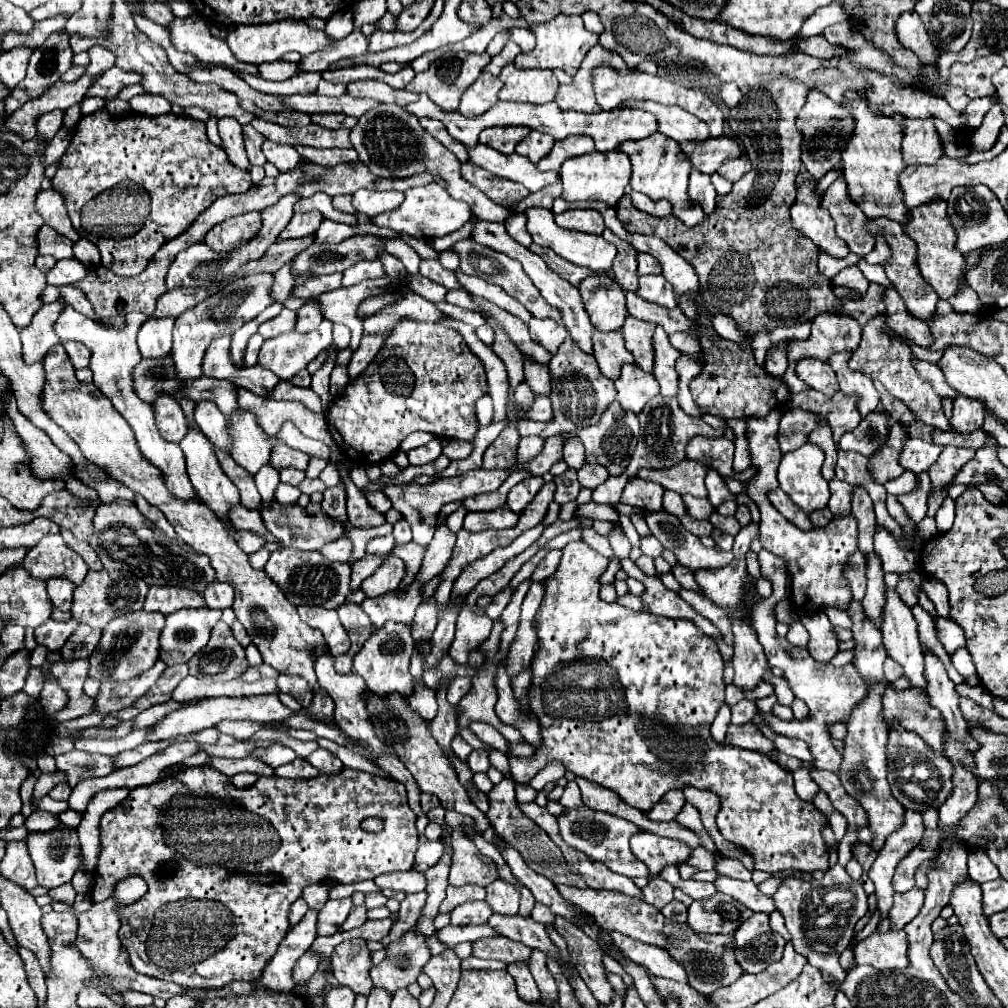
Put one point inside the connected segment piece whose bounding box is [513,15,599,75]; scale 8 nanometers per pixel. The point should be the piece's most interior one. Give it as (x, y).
(563, 43)

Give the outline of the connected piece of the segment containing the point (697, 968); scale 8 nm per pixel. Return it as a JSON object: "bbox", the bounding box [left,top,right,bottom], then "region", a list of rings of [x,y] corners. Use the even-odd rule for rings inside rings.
{"bbox":[565,887,743,995],"region":[[[567,887],[565,899],[579,905],[587,913],[591,913],[595,917],[597,925],[605,931],[615,929],[641,943],[663,947],[671,957],[677,959],[677,963],[683,963],[683,967],[687,967],[689,985],[701,993],[709,995],[719,987],[727,987],[727,985],[735,983],[743,975],[743,969],[737,965],[737,961],[733,957],[733,951],[735,951],[733,935],[699,935],[691,925],[673,923],[659,909],[651,907],[649,903],[633,899],[633,897],[617,893],[617,891],[591,889],[591,887],[585,887],[585,889]]]}

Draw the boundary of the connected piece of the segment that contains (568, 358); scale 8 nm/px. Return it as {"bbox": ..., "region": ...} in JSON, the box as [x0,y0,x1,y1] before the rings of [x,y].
{"bbox":[517,337,615,439],"region":[[[571,337],[565,339],[563,347],[553,355],[549,361],[549,367],[555,369],[555,383],[551,383],[551,403],[553,403],[553,419],[549,423],[535,423],[519,419],[517,431],[519,435],[539,435],[543,439],[553,437],[557,433],[577,433],[579,429],[587,425],[595,425],[603,411],[609,407],[609,403],[615,401],[615,387],[613,381],[605,379],[605,375],[599,371],[599,365],[595,363],[593,355],[583,355],[575,343],[571,343]]]}

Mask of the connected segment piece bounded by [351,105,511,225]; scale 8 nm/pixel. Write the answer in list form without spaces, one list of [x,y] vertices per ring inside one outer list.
[[[377,105],[371,111],[363,113],[357,119],[357,125],[351,129],[351,143],[357,149],[359,159],[365,165],[369,165],[371,173],[375,173],[377,177],[393,177],[395,179],[395,177],[411,177],[415,173],[429,171],[429,173],[445,179],[449,183],[451,195],[455,199],[465,201],[477,219],[495,221],[495,223],[505,225],[507,215],[511,215],[511,211],[507,207],[499,207],[497,203],[487,199],[477,187],[467,183],[459,173],[459,165],[461,165],[459,159],[449,149],[445,149],[439,141],[435,141],[419,125],[415,115],[407,113],[399,105]]]

